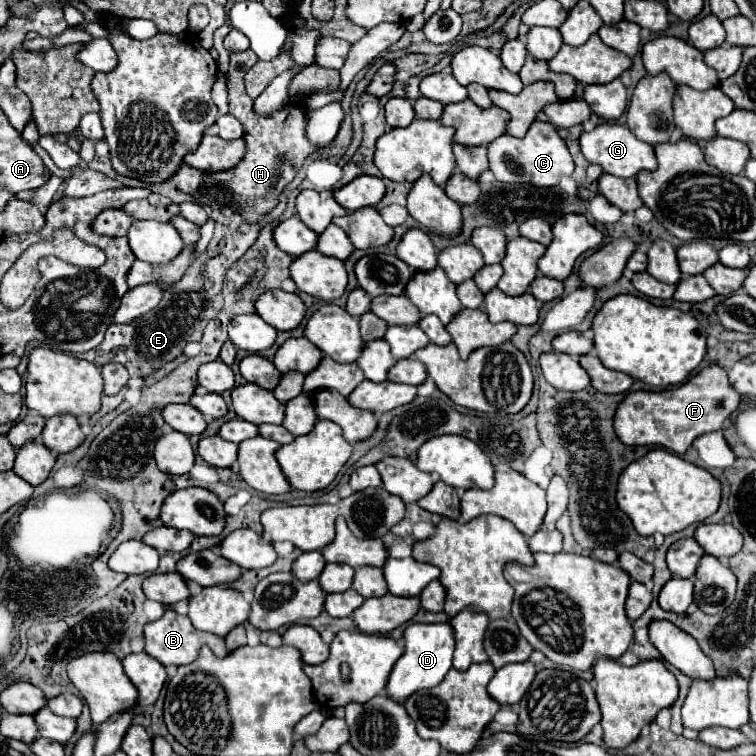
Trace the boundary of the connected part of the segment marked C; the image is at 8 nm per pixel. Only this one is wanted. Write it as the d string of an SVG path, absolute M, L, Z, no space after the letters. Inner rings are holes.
M535 120L525 134L525 138L513 138L509 134L499 136L489 146L489 170L495 174L499 182L525 182L535 186L557 186L563 176L573 174L573 158L557 134L557 130L549 122Z

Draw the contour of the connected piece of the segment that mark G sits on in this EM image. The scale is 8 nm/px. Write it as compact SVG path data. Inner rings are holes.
M599 124L595 130L591 132L583 132L581 134L581 152L583 156L591 162L601 166L607 174L619 176L619 178L631 178L637 176L641 170L657 170L657 158L655 158L655 150L651 144L637 140L627 126L619 126L619 124Z

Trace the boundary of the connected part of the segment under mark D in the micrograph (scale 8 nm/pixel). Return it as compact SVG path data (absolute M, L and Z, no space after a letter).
M411 624L405 630L405 642L405 654L393 666L385 686L385 696L395 702L405 702L411 694L423 688L437 686L451 670L451 658L455 648L455 638L451 638L451 626L447 624Z

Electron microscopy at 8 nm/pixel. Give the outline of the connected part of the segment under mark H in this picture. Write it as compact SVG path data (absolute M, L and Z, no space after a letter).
M253 50L231 54L231 66L227 72L229 74L229 84L227 84L229 112L243 124L245 138L251 138L251 140L245 140L247 152L245 152L243 160L233 170L215 172L215 174L203 174L199 170L193 170L183 164L177 170L175 178L171 178L181 192L191 194L199 202L209 204L211 208L217 208L217 210L231 208L249 224L259 222L265 214L269 214L277 206L285 186L297 176L305 158L311 156L313 152L321 150L321 146L307 140L307 134L305 134L307 112L305 112L301 100L291 100L273 114L265 114L265 116L255 114L253 100L247 96L245 86L243 86L243 76L245 76L247 68L253 66L255 62L257 62L257 54Z

